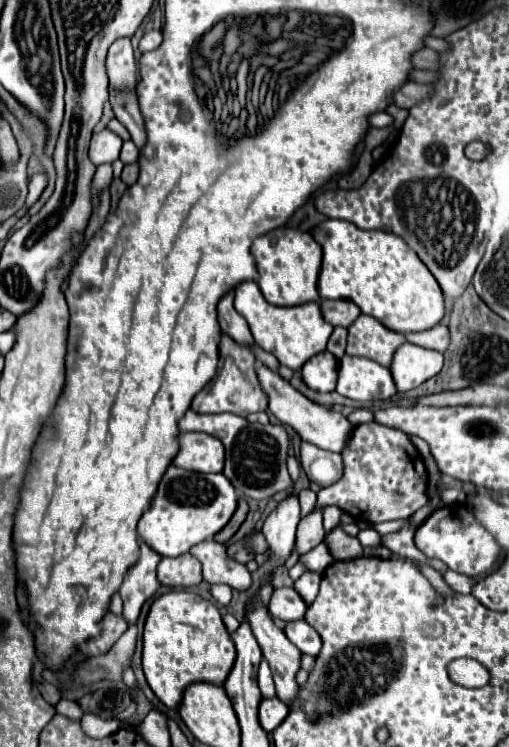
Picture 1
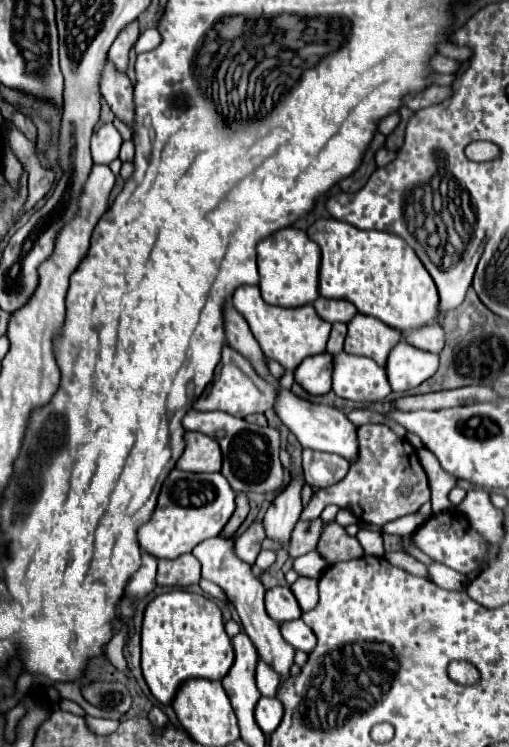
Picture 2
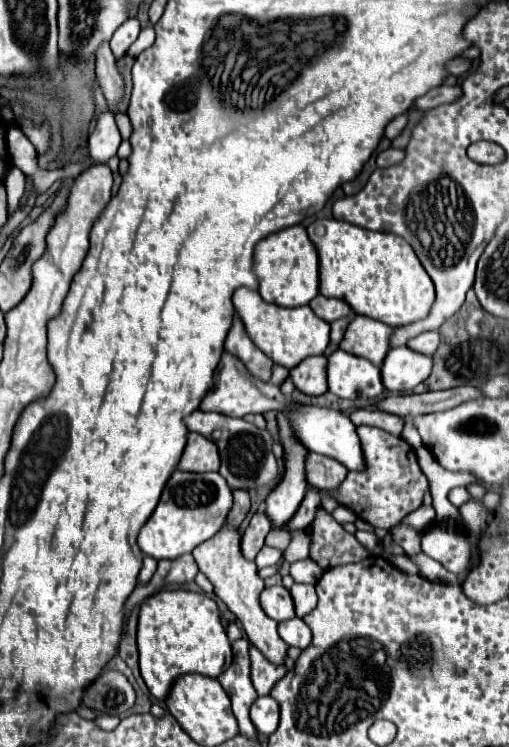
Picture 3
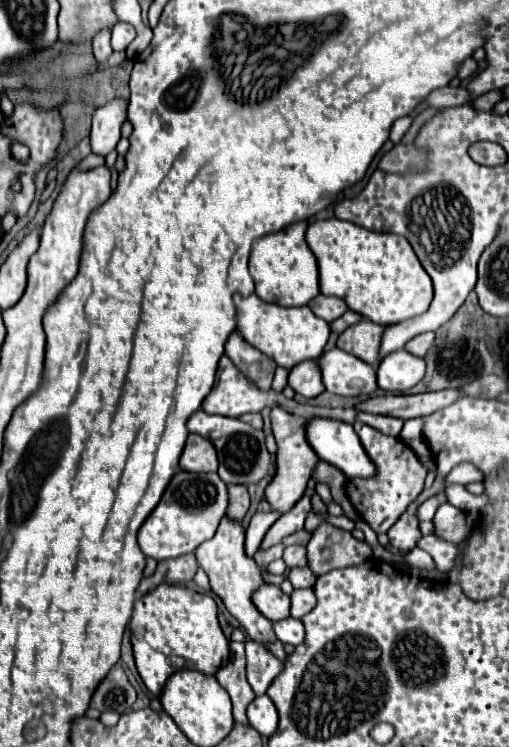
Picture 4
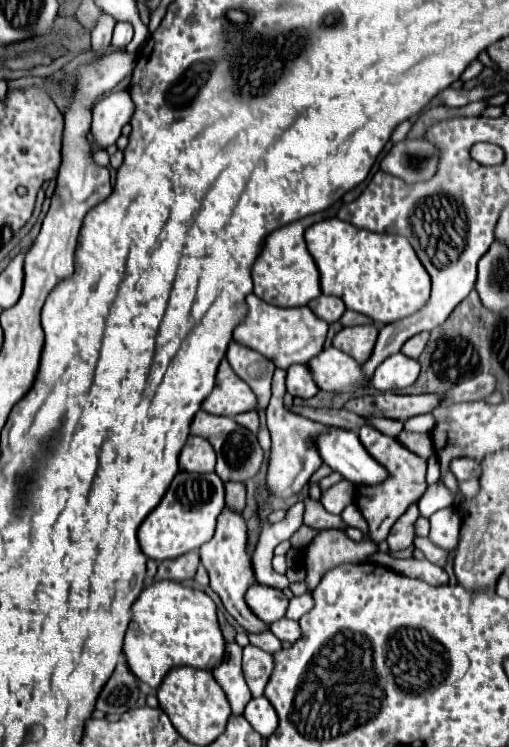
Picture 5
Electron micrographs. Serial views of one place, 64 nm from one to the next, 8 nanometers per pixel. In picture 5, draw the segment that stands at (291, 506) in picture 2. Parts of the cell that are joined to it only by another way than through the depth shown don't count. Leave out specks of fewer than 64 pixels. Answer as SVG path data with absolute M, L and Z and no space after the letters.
M276 368L274 378L272 378L272 398L266 408L266 424L272 436L272 448L270 448L270 460L268 460L268 488L274 496L280 498L290 498L296 492L300 492L310 476L320 468L322 458L316 448L316 436L324 432L324 426L318 422L312 422L304 416L296 416L294 412L286 410L282 404L282 398L286 394L286 384L284 384L286 372Z

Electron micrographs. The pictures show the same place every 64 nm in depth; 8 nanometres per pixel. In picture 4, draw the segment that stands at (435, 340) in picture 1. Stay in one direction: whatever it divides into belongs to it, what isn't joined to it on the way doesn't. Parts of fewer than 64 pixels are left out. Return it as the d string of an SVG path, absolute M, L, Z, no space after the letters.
M424 332L420 336L414 336L404 348L406 348L406 352L410 352L414 356L424 356L428 352L428 348L432 346L432 342L434 342L434 332Z

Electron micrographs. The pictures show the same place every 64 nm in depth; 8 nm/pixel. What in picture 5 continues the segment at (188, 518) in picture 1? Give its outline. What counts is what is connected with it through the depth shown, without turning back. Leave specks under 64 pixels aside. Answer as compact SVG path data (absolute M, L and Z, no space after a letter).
M178 472L164 494L162 502L146 516L138 528L138 542L142 552L160 562L166 558L178 558L186 552L198 550L208 542L216 528L216 518L224 508L224 482L212 474Z

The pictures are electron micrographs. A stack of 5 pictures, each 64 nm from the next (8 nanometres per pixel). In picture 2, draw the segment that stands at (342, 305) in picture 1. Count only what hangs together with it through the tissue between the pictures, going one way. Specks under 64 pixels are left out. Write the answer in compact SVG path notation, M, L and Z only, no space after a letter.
M316 298L314 302L312 302L312 306L314 306L314 310L316 310L316 314L322 318L322 320L326 320L326 322L330 322L330 324L334 324L334 322L350 322L354 316L356 316L356 308L348 302L348 300L328 300L328 298Z

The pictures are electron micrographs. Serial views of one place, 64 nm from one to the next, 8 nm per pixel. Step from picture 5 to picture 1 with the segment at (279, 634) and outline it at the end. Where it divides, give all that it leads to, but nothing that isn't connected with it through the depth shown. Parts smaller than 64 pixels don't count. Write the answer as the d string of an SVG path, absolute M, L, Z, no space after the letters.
M296 620L296 622L288 622L284 628L286 638L304 654L316 656L320 652L322 640L318 636L316 630L312 630L304 620Z

